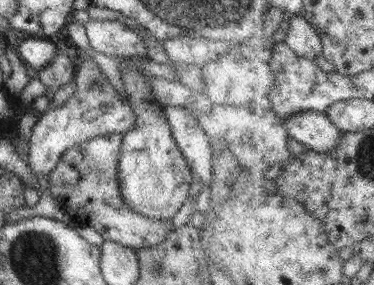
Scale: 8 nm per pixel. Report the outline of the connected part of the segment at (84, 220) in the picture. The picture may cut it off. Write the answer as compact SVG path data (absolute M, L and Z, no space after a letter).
M105 133L80 144L71 146L61 154L51 172L47 173L47 188L50 196L63 209L72 210L74 226L89 226L104 240L137 249L159 244L174 229L171 220L149 219L131 211L119 193L117 183L117 159L120 156L121 133Z

